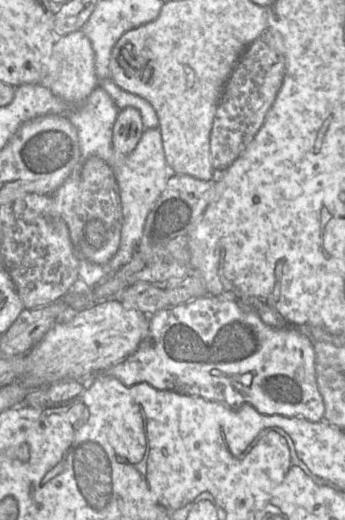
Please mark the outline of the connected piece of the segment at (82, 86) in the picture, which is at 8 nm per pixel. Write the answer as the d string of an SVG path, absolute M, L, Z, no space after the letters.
M80 29L61 36L54 44L48 61L46 77L40 85L48 88L55 96L69 105L81 105L100 81L95 71L95 55L90 40Z

